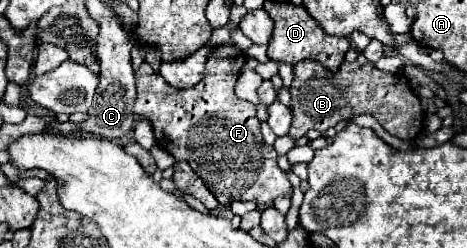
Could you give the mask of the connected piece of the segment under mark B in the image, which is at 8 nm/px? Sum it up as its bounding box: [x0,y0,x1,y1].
[289,61,423,139]

